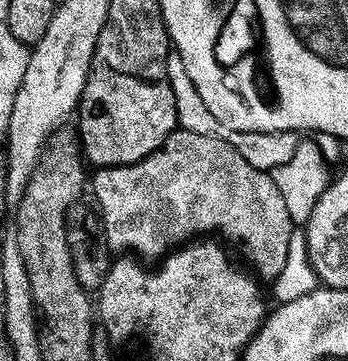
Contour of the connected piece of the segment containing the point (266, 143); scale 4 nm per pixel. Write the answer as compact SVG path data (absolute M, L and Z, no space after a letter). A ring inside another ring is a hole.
M172 52L167 57L167 71L169 72L169 84L173 88L173 96L177 104L177 116L179 126L189 132L197 132L201 136L213 136L219 138L225 144L229 144L238 152L245 161L255 170L275 171L278 166L285 164L293 152L297 152L297 144L301 141L298 133L290 130L278 130L272 134L258 134L257 132L237 132L233 128L225 128L209 108L197 96L197 88L193 88L193 80L189 80L189 72L185 72L185 64L181 64L181 56Z

